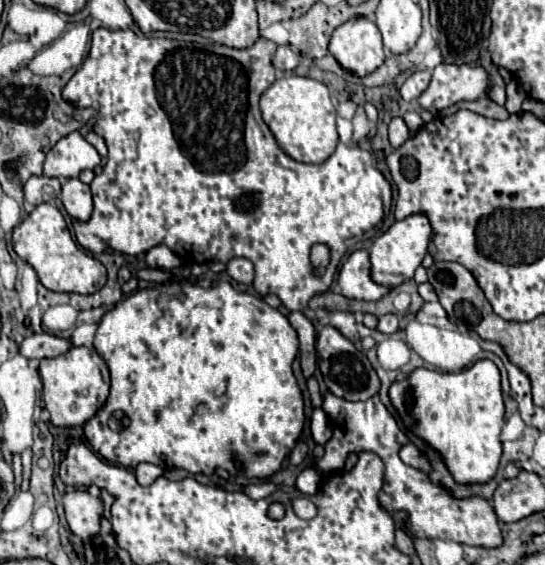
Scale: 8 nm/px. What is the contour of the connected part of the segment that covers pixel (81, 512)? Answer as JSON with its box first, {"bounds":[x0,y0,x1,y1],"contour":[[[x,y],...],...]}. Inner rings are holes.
{"bounds":[63,491,103,539],"contour":[[[69,491],[63,497],[63,507],[67,525],[77,537],[91,539],[93,535],[99,535],[103,517],[101,497],[91,497],[87,491]]]}

